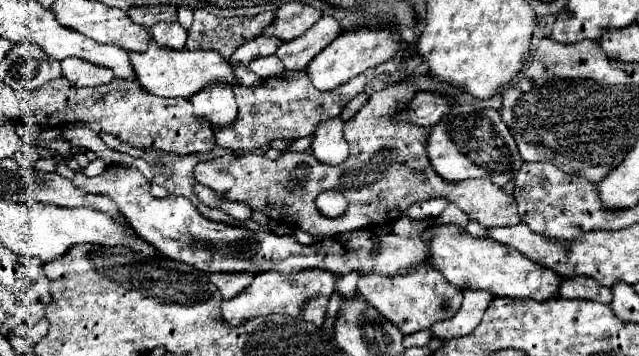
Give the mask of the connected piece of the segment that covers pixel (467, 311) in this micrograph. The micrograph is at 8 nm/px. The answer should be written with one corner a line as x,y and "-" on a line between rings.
466,290
458,314
454,314
444,322
436,322
436,326
430,328
432,336
442,340
442,338
462,338
472,334
472,330
480,324
482,314
486,312
492,298
494,296
484,294
484,290

